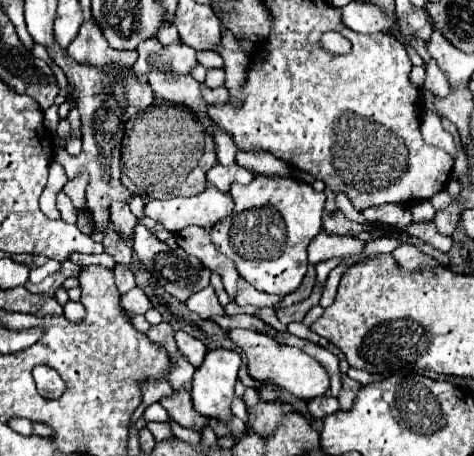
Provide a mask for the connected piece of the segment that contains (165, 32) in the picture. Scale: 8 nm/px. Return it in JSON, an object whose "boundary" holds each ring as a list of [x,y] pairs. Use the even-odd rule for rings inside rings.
{"boundary":[[[162,23],[162,25],[158,27],[156,37],[158,37],[162,43],[170,43],[172,39],[178,39],[178,31],[176,31],[176,27],[172,27],[172,23]]]}

